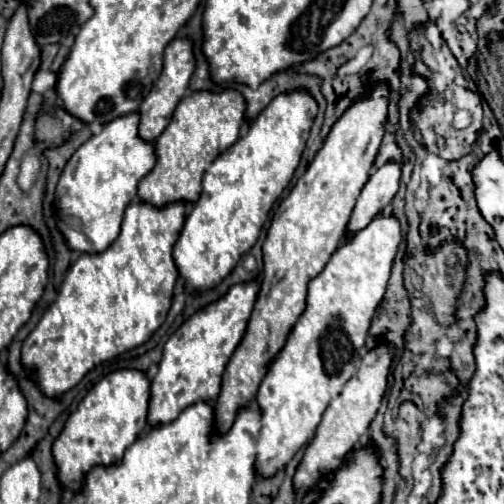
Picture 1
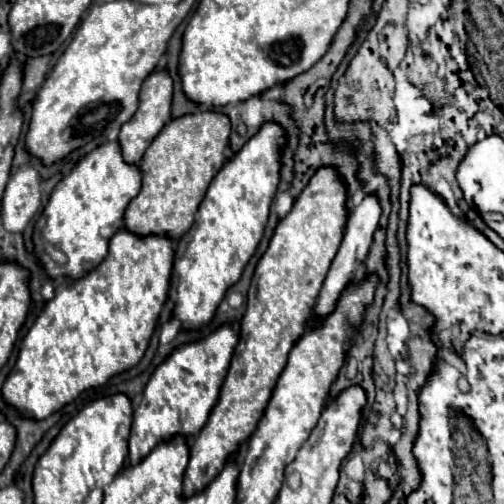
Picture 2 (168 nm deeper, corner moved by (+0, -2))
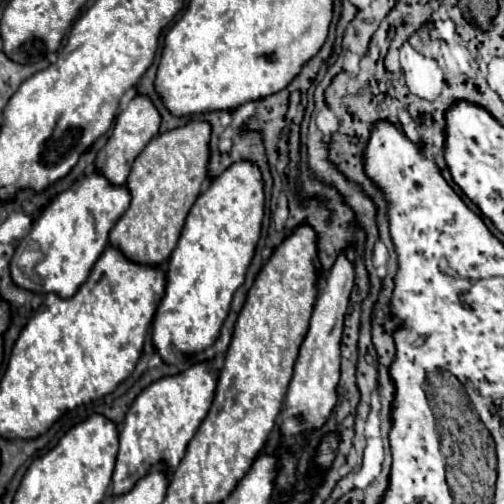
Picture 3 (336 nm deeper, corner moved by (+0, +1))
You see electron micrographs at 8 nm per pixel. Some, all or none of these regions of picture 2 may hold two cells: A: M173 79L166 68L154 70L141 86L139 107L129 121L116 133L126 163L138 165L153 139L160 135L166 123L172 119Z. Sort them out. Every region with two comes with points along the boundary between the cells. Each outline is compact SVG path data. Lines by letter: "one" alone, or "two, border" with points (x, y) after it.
A: one

